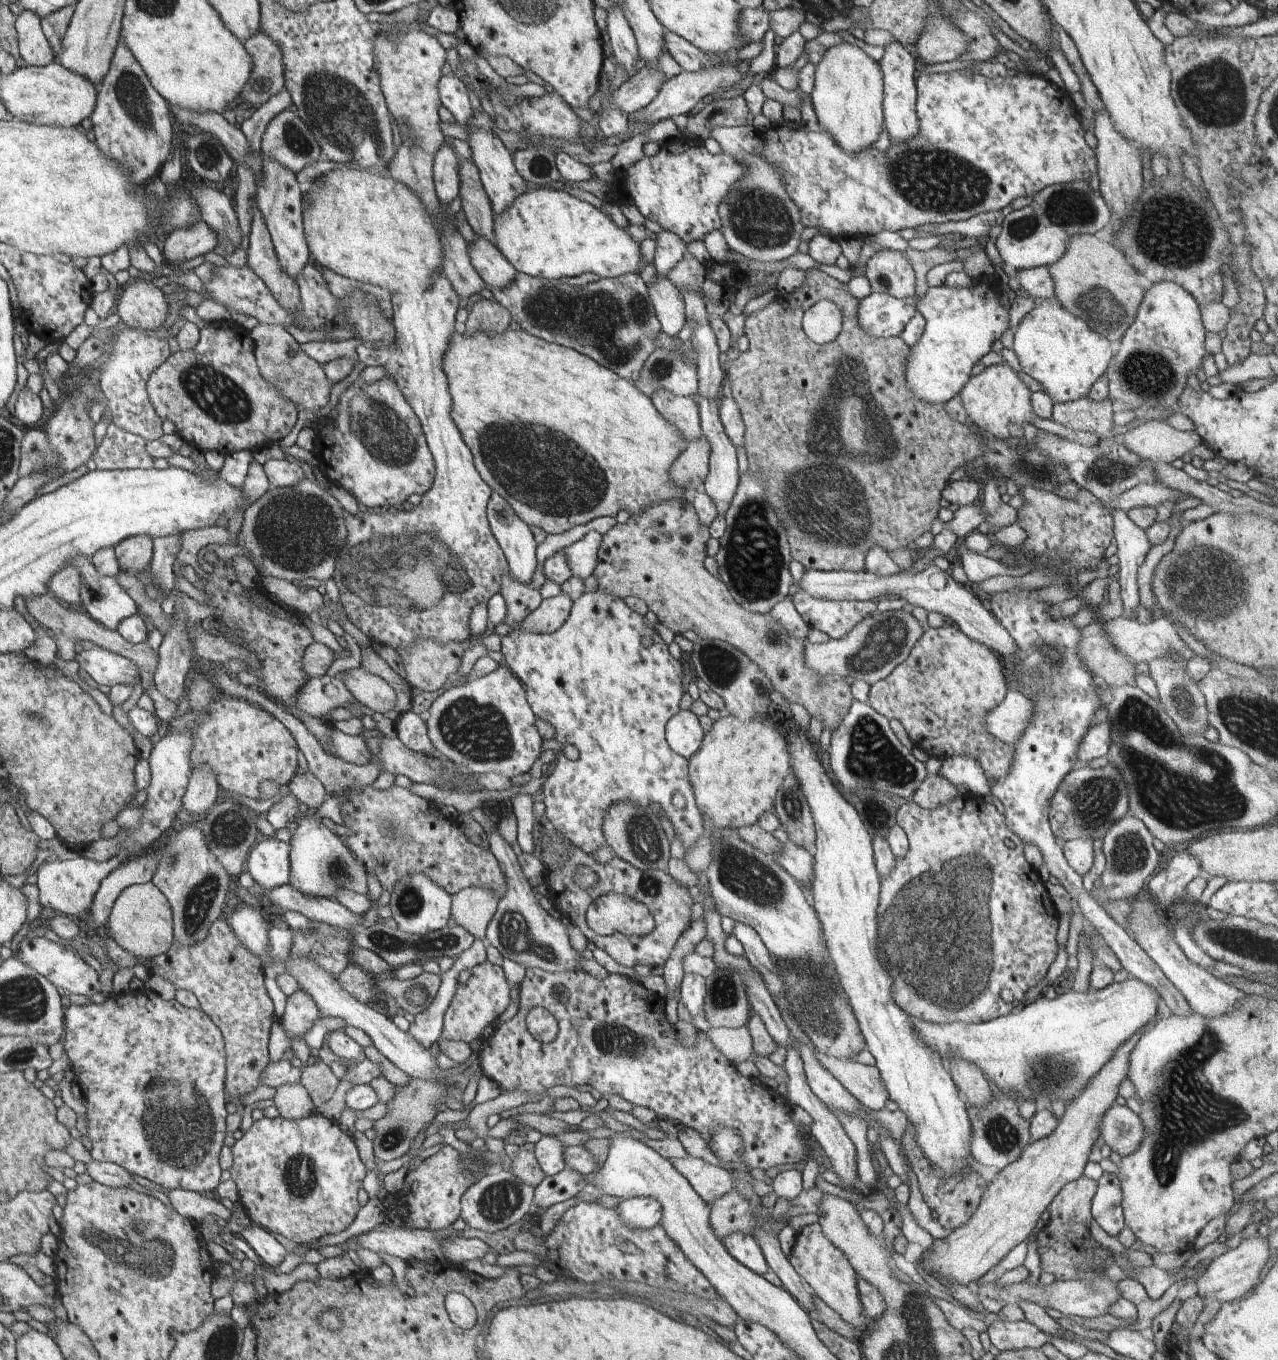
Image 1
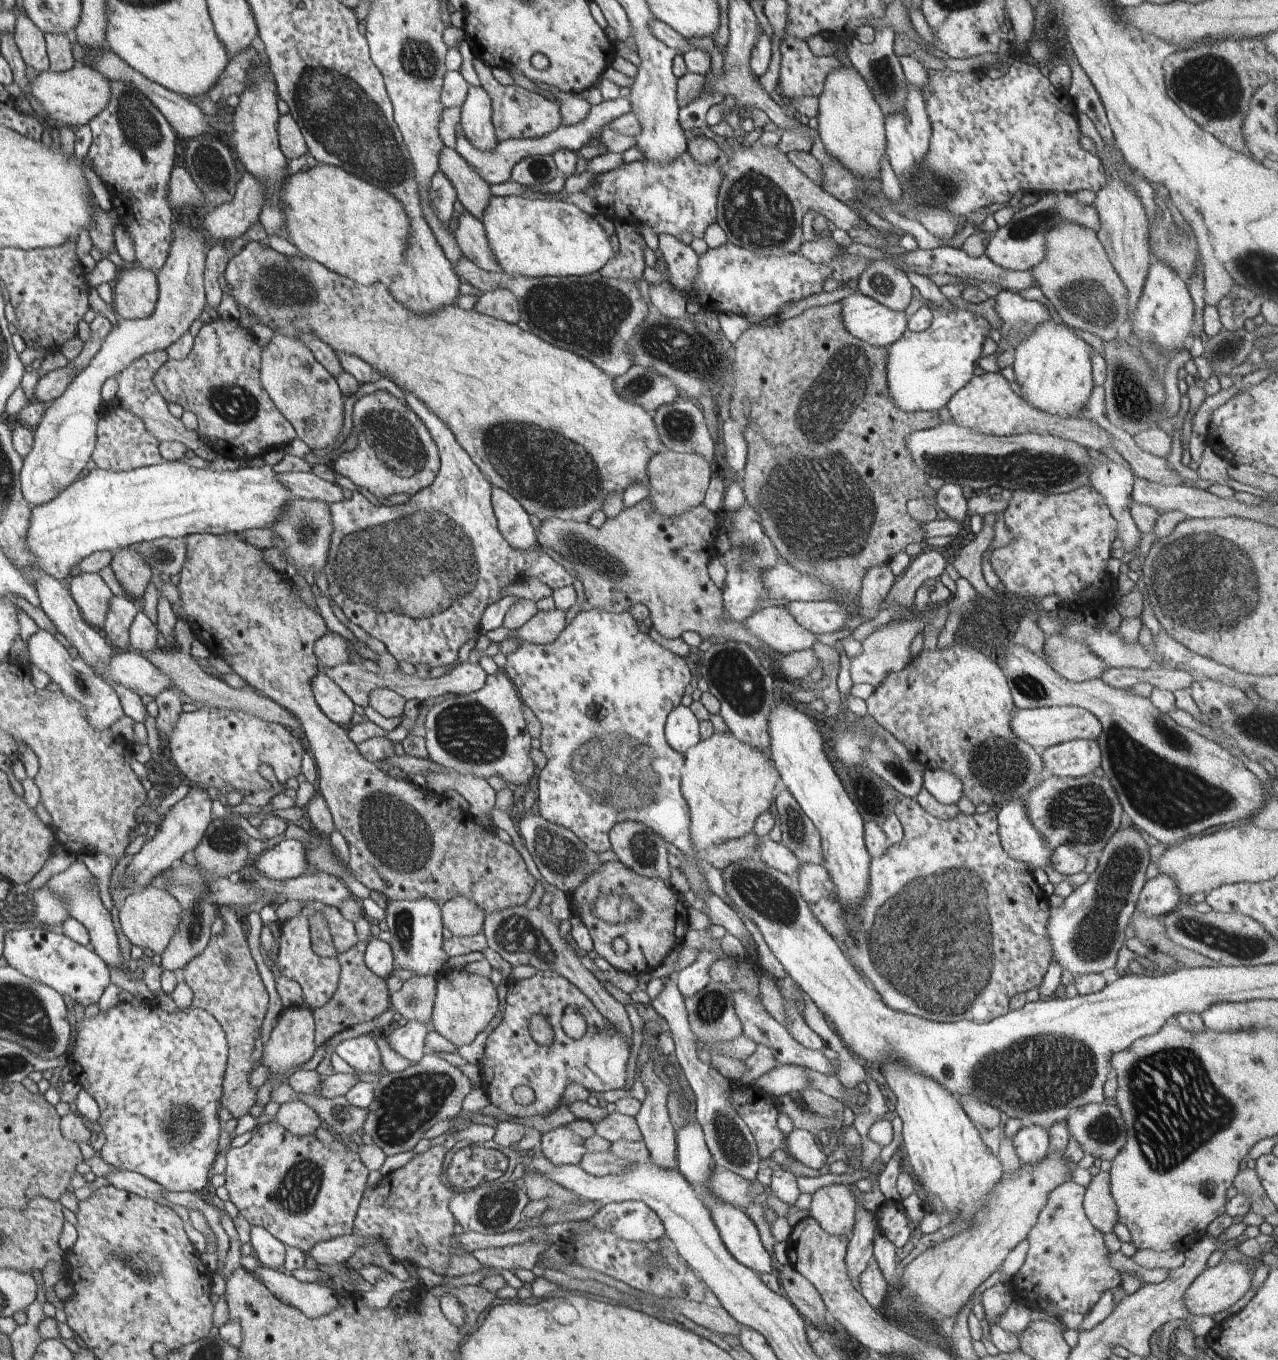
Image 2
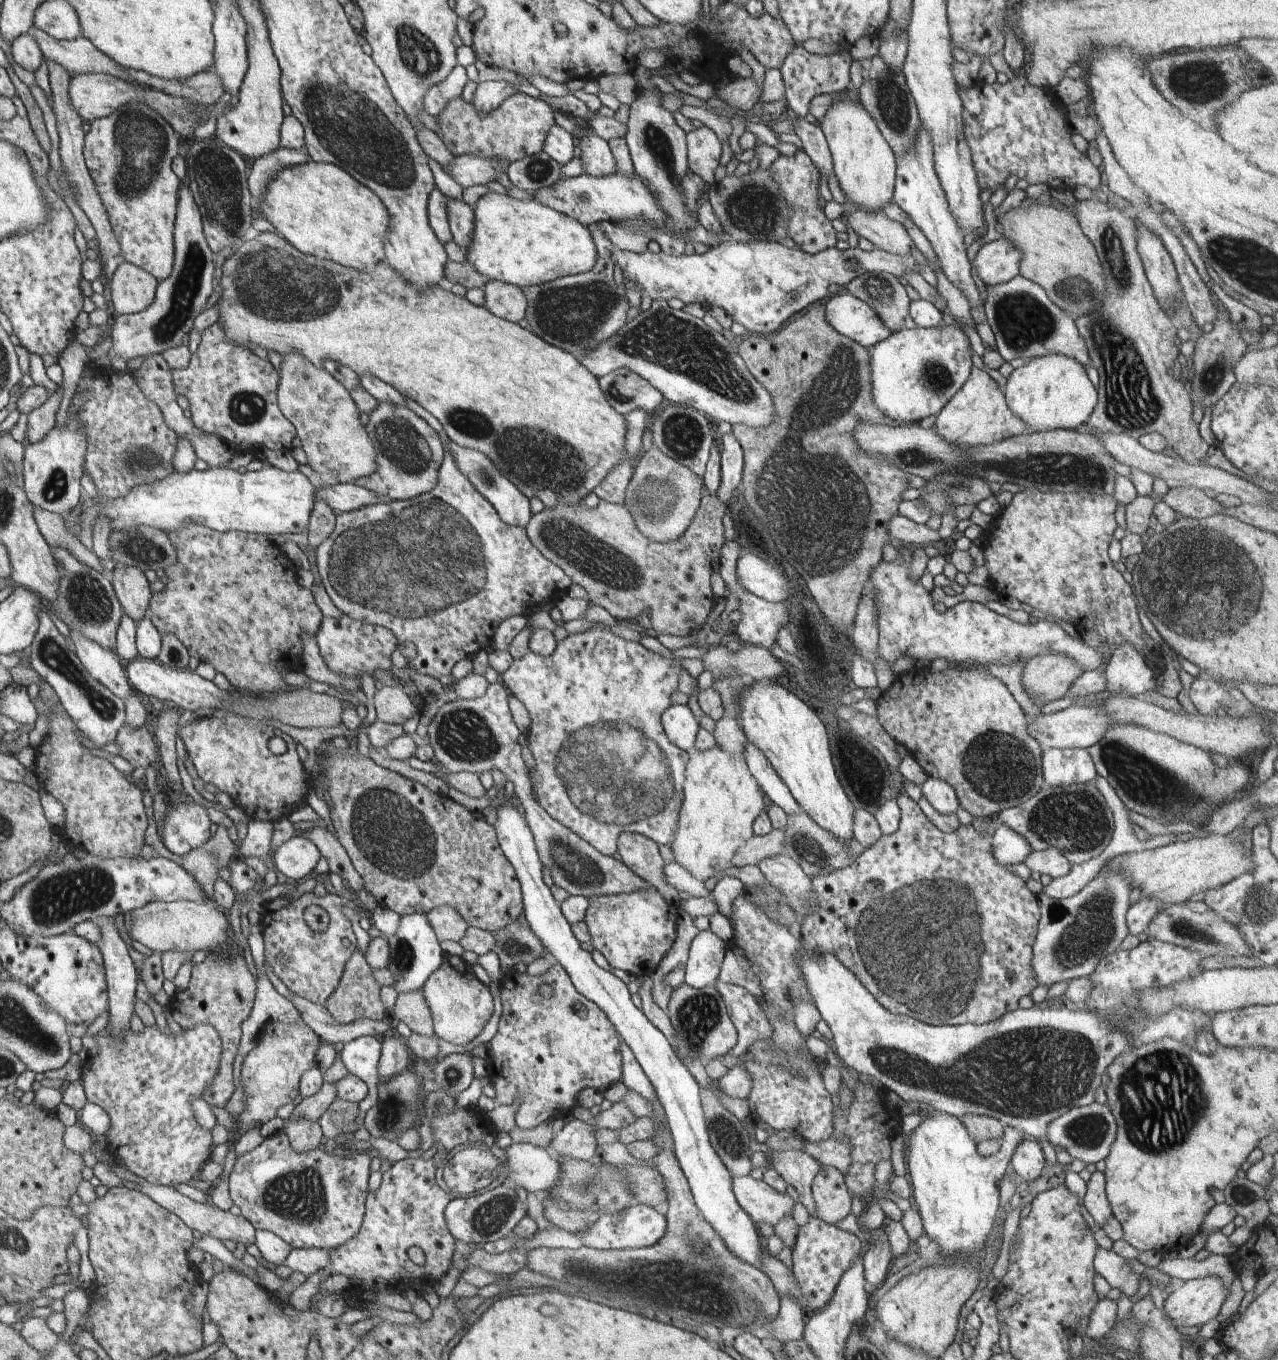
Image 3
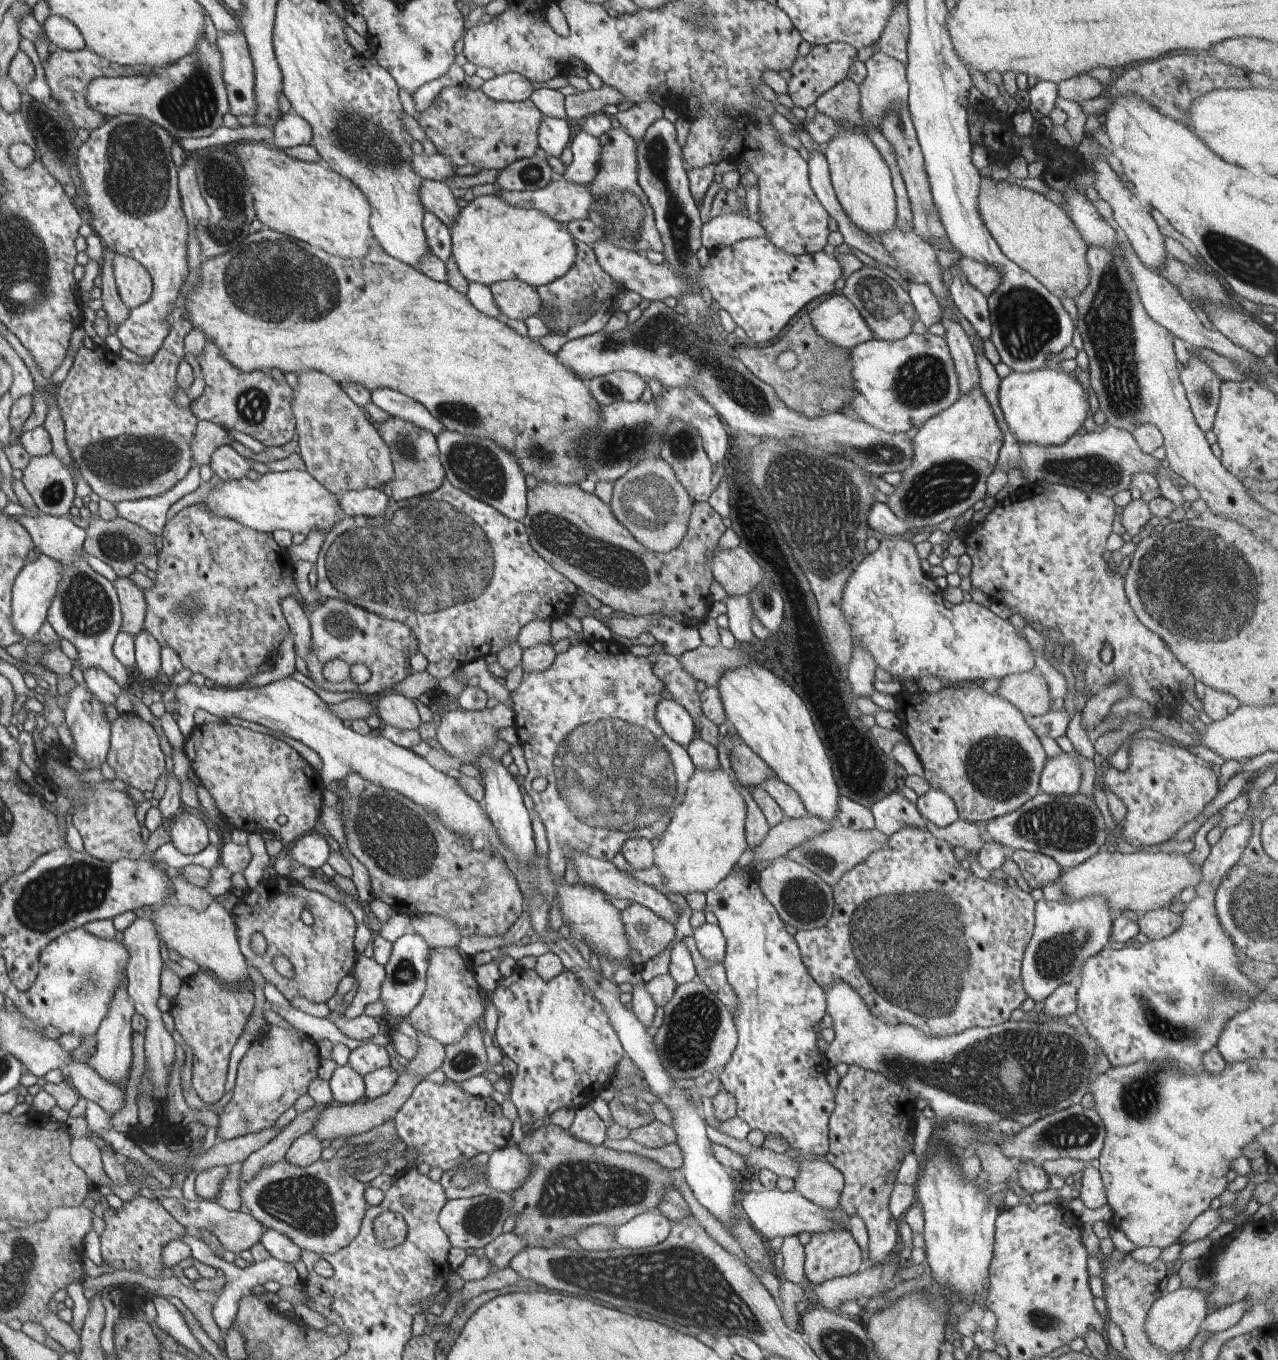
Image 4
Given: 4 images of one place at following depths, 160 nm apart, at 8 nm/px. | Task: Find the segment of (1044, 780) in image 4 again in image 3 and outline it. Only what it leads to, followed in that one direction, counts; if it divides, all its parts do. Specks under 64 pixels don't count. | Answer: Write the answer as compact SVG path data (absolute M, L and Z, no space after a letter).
M1046 748L1041 752L1045 785L1061 787L1094 782L1097 770L1086 749Z

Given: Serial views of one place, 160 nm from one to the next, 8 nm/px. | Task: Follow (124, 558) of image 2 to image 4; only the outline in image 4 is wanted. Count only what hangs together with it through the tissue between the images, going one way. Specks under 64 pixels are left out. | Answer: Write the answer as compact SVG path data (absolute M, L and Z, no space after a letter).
M118 577L113 583L122 613L121 631L133 637L144 630L147 604L145 593L128 577Z

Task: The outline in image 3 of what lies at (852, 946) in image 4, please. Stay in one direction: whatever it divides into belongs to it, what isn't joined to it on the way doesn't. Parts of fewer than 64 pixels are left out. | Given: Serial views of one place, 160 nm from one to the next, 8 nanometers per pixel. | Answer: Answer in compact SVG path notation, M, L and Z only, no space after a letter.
M903 792L897 801L901 810L901 819L896 832L889 835L882 834L872 846L856 856L856 860L846 868L811 879L809 894L817 894L817 910L808 915L801 924L801 944L815 953L834 955L891 1013L906 1015L929 1025L963 1025L964 1023L983 1025L995 1021L1007 1012L1018 1009L1020 998L1030 996L1032 990L1039 984L1030 966L1032 945L1041 917L1038 897L1026 887L1026 881L1023 878L1009 872L994 858L991 854L990 836L979 834L972 825L962 825L957 831L951 833L942 832L920 810L918 803L906 793Z

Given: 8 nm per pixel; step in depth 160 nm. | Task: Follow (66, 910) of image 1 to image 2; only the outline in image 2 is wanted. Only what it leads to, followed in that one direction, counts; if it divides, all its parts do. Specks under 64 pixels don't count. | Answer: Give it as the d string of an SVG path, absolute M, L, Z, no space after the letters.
M76 860L68 870L52 876L46 883L66 904L69 908L70 916L81 922L89 932L90 942L94 946L94 952L110 965L110 968L115 968L121 971L123 958L120 953L120 938L119 932L114 927L109 910L107 910L100 900L98 892L98 882L96 878L88 871L85 863L81 860Z

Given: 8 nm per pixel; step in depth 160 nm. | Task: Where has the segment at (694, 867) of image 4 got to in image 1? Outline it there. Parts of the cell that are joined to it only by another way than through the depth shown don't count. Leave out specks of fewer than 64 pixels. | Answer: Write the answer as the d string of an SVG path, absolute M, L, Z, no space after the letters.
M724 715L714 721L710 732L705 733L700 748L689 758L688 778L702 818L714 827L738 830L740 827L756 825L764 812L774 809L775 798L782 781L791 771L791 756L786 737L778 733L771 716L740 721L732 715Z

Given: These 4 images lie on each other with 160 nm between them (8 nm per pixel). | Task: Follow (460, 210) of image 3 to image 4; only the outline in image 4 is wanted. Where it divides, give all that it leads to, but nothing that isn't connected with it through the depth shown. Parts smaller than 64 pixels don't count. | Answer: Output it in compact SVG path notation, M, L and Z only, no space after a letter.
M424 179L420 186L420 197L426 211L434 213L447 226L453 225L462 202L452 195L451 188L444 180Z

